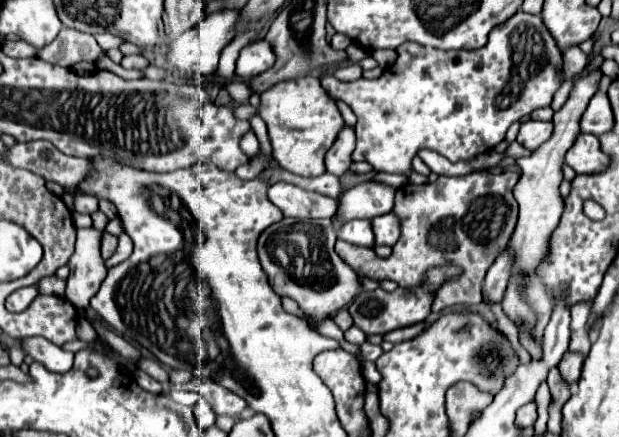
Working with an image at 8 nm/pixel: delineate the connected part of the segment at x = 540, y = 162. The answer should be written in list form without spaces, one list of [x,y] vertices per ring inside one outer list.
[[[594,69],[588,77],[576,81],[568,101],[564,103],[564,107],[560,111],[554,113],[554,135],[548,143],[544,143],[544,147],[538,147],[532,157],[520,157],[516,159],[516,163],[520,165],[522,169],[522,177],[520,181],[516,183],[514,187],[514,197],[520,205],[520,215],[518,215],[518,225],[516,225],[516,231],[508,243],[508,247],[514,251],[514,271],[512,271],[512,279],[510,279],[510,285],[506,289],[506,295],[504,295],[504,301],[502,301],[502,309],[504,313],[514,321],[524,321],[526,323],[526,329],[530,331],[532,335],[532,329],[534,329],[534,323],[536,323],[536,315],[530,311],[530,307],[526,305],[526,301],[520,297],[520,275],[522,273],[532,273],[536,269],[536,265],[540,263],[542,255],[546,255],[546,249],[548,249],[548,239],[550,239],[550,233],[554,231],[556,223],[560,221],[560,215],[562,215],[562,209],[564,209],[564,199],[560,195],[560,181],[562,181],[562,163],[564,163],[564,153],[570,149],[570,145],[574,143],[576,135],[580,133],[580,117],[590,101],[590,97],[598,91],[598,79],[600,75],[603,75],[600,69]]]

